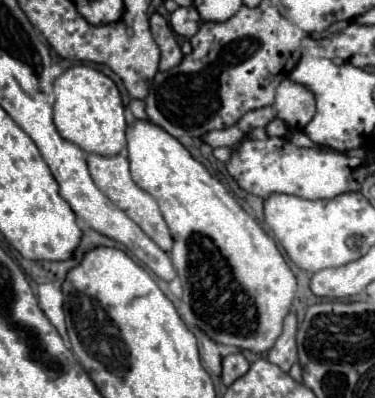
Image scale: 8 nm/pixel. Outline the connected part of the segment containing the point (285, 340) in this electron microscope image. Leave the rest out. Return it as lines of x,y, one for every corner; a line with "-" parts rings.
291,310
283,322
283,334
277,338
275,346
269,350
269,356
267,356
267,360
277,364
283,372
289,372
289,368
297,360
297,342
295,342
297,326
299,326
297,314
295,310

